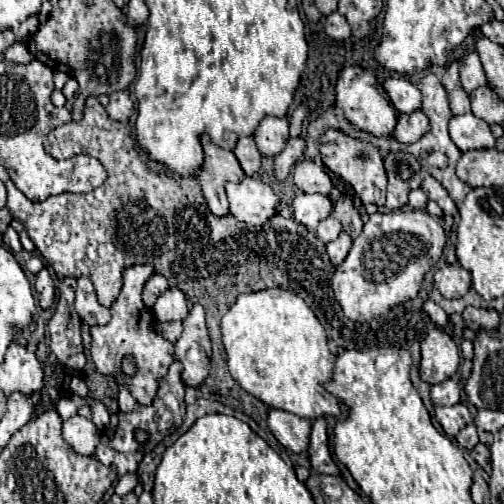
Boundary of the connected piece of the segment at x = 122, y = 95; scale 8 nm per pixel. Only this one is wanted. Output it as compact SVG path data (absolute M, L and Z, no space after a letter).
M114 92L110 94L110 104L106 106L106 112L112 120L118 122L128 122L130 114L132 114L132 100L128 96L128 92Z

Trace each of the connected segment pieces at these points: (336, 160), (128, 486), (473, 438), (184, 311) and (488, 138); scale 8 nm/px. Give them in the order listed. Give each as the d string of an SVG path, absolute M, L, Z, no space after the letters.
M326 130L324 136L320 138L320 154L322 154L324 166L328 170L332 170L334 174L338 174L344 182L348 182L364 204L376 204L380 208L384 206L384 202L386 202L386 172L384 172L382 156L376 146L362 142L362 140L354 140L338 130Z
M126 474L126 476L122 476L122 478L118 480L114 492L116 492L118 496L126 496L126 494L130 494L130 492L134 490L134 486L136 486L136 474Z
M468 424L468 426L456 436L456 442L458 442L460 448L464 448L464 450L472 450L472 448L478 444L476 426L474 426L474 424Z
M170 288L164 292L154 304L154 314L160 322L176 322L188 316L188 300L178 288Z
M466 112L462 116L450 118L450 138L462 152L474 150L474 148L494 148L494 136L490 132L490 126L476 118L472 112Z

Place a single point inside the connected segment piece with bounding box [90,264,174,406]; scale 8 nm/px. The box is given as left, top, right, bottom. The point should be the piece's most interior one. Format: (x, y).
(130, 332)

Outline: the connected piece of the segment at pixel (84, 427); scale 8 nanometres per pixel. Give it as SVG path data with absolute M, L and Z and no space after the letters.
M78 414L62 424L62 438L76 454L82 456L92 456L100 440L96 426Z

